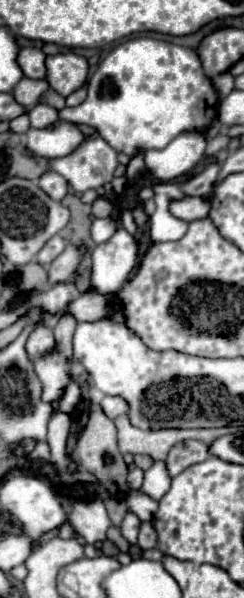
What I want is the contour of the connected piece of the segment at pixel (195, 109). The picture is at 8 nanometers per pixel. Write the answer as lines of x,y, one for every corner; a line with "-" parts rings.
146,36
118,44
90,76
86,90
86,100
76,108
58,110
58,120
86,124
94,128
116,152
122,152
130,158
146,150
160,150
182,132
206,132
208,126
216,120
220,102
212,80
202,70
200,56
192,48
176,46

